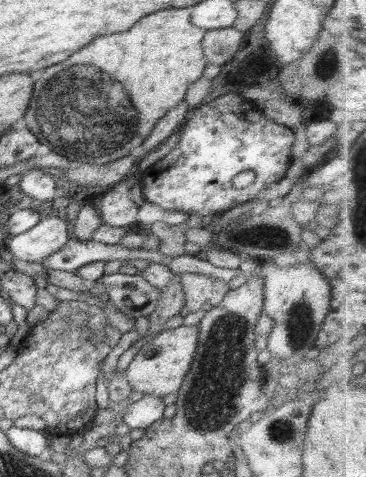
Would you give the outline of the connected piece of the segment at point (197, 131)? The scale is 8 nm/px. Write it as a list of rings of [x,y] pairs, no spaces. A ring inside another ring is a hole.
[[[230,92],[199,105],[180,131],[178,146],[143,171],[139,183],[145,200],[164,210],[186,212],[189,216],[225,213],[248,203],[264,188],[288,175],[295,139],[293,129],[264,116],[257,103],[244,100],[242,94]],[[245,170],[254,172],[256,179],[246,188],[234,188],[231,180]]]

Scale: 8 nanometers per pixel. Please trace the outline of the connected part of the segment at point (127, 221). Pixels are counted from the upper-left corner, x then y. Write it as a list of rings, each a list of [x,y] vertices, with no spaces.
[[[120,182],[99,197],[103,224],[126,227],[137,223],[139,207],[130,199],[130,186]]]

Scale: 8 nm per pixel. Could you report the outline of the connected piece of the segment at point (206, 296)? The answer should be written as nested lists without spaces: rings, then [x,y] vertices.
[[[184,273],[180,274],[180,281],[184,285],[186,308],[201,315],[218,306],[230,290],[227,282],[212,276]]]

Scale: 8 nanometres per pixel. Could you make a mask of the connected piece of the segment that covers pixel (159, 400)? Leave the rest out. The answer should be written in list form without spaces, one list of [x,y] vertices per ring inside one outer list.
[[[144,395],[142,399],[128,406],[123,422],[131,429],[147,429],[149,426],[164,422],[164,407],[163,397]]]

